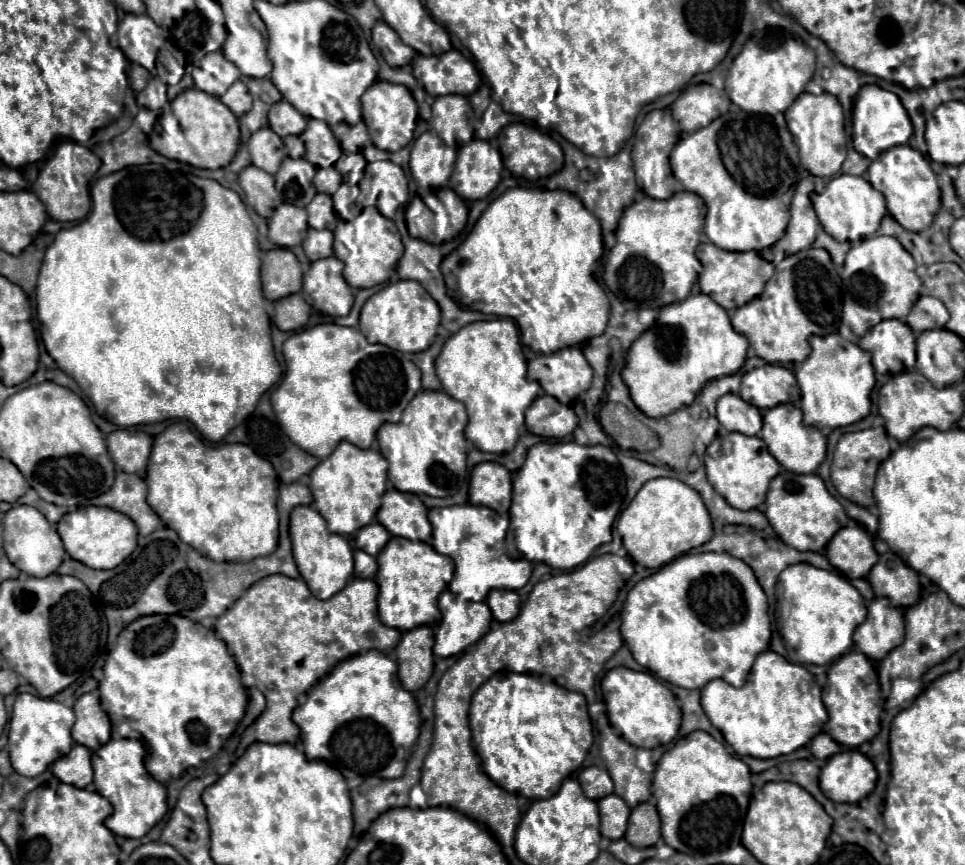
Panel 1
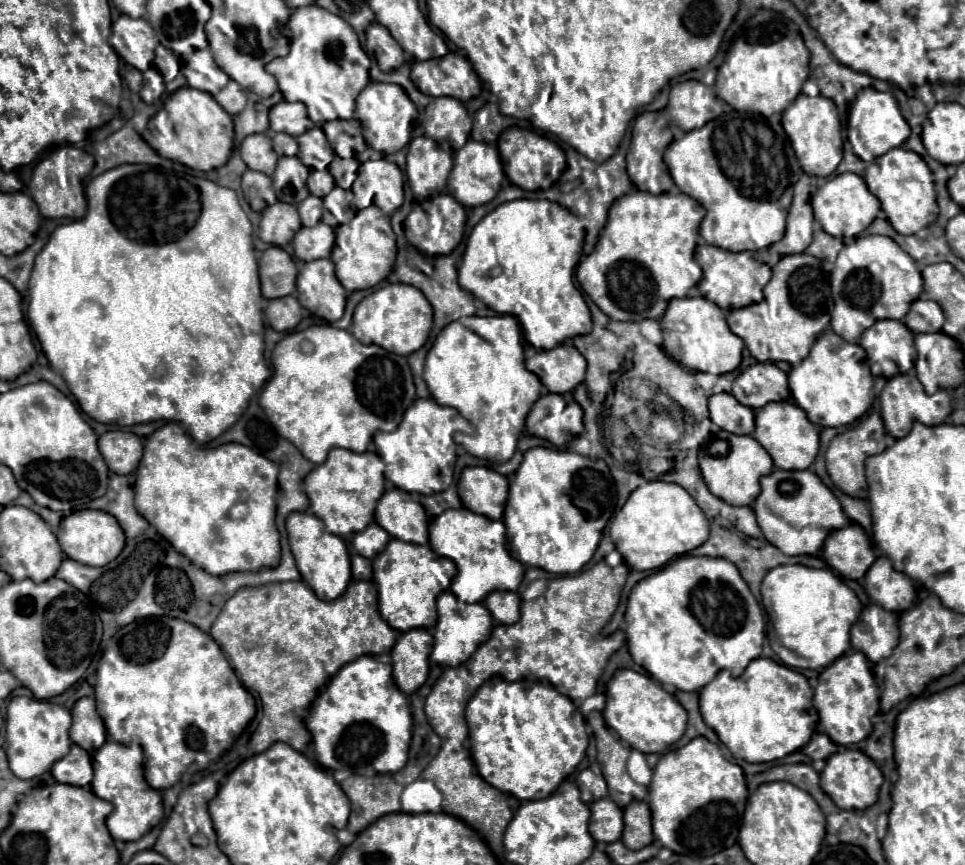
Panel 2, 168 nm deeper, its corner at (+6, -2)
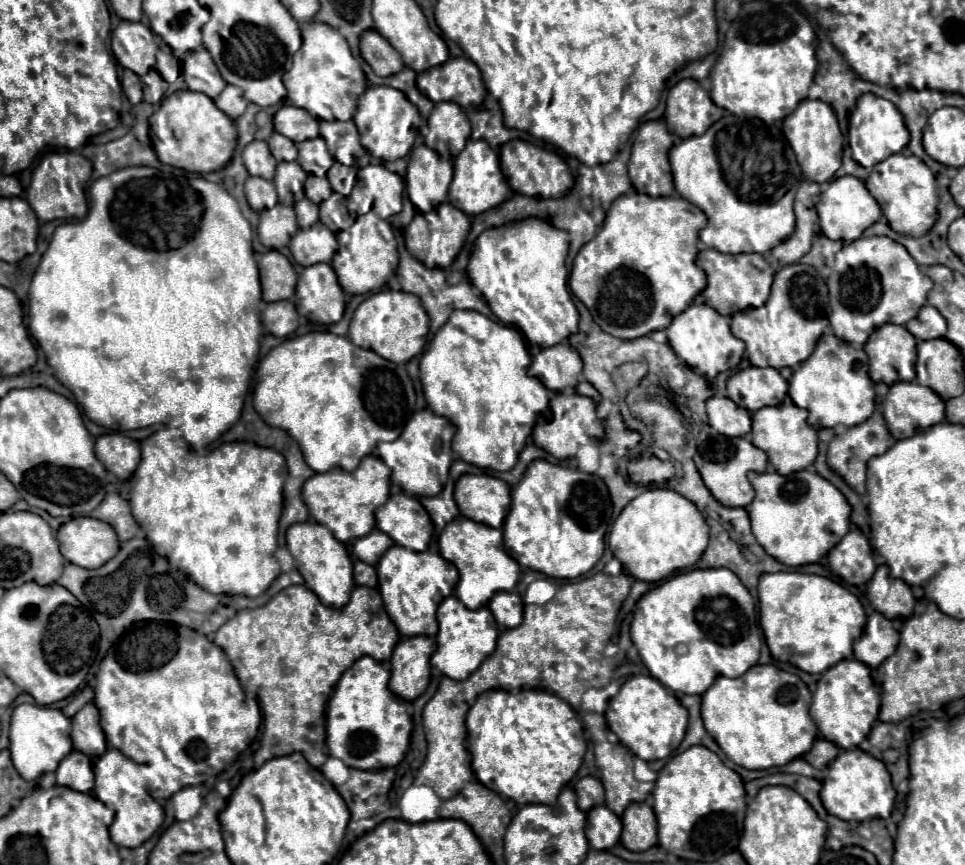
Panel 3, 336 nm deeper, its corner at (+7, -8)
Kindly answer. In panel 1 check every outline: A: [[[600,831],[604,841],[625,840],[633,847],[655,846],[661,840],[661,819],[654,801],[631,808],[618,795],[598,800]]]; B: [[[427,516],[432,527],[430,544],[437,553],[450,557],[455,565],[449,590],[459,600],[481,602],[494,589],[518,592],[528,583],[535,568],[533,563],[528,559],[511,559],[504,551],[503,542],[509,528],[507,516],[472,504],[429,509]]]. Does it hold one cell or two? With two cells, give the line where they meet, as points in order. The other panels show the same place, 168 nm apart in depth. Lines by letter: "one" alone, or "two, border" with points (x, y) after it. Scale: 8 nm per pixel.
A: two, border (631, 808), (627, 824), (623, 839)
B: one

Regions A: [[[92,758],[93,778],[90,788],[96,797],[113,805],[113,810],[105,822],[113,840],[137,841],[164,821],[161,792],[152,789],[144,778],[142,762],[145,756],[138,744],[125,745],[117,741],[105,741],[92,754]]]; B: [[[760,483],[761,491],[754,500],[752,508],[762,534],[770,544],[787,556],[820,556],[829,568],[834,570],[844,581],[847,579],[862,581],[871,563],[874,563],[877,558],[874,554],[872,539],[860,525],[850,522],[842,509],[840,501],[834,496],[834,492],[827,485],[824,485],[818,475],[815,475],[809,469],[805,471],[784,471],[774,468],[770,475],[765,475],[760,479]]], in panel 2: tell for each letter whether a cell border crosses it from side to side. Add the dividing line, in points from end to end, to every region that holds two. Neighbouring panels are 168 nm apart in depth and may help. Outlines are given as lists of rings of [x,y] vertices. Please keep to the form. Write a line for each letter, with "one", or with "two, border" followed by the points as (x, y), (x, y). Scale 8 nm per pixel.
A: one
B: two, border (850, 522), (834, 530), (824, 540), (820, 555)

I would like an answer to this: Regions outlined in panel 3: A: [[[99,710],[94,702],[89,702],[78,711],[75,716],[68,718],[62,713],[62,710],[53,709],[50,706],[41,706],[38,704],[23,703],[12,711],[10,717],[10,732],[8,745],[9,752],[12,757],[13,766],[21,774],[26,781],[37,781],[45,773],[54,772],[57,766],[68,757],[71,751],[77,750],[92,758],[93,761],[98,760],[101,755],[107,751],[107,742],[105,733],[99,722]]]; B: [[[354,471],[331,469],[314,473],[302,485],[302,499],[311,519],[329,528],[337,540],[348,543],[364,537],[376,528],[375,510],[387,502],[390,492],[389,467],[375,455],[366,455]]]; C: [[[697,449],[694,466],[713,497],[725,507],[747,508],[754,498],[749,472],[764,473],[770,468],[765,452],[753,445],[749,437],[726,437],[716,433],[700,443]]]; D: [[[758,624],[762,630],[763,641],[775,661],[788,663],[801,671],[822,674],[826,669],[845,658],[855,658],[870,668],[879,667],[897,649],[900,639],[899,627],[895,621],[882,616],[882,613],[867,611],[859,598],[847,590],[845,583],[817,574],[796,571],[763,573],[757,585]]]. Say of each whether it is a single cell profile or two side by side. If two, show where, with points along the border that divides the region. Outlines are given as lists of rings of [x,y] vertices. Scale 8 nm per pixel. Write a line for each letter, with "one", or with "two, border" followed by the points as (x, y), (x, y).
A: two, border (71, 718), (70, 738), (74, 749)
B: one
C: one
D: two, border (867, 612), (865, 624), (858, 637), (852, 643), (854, 657)

